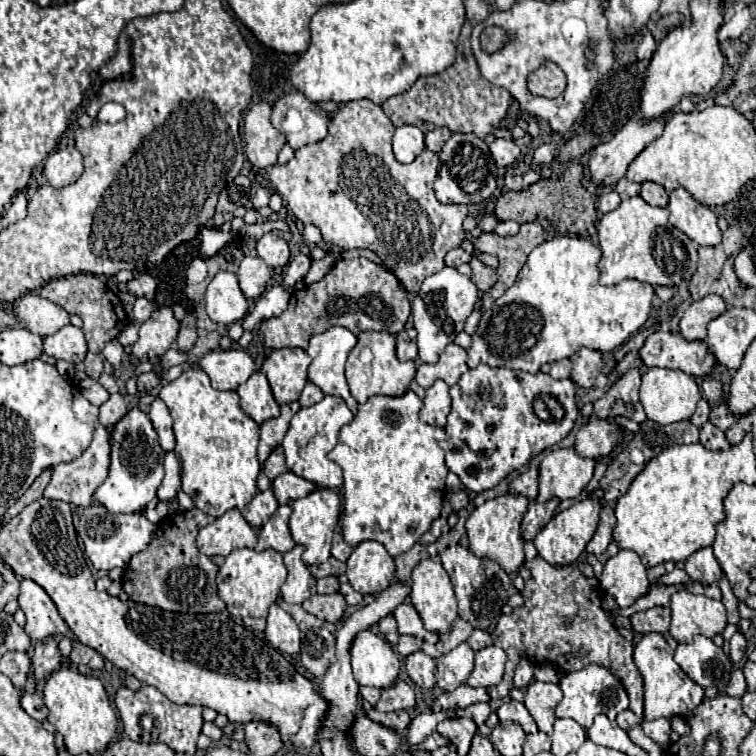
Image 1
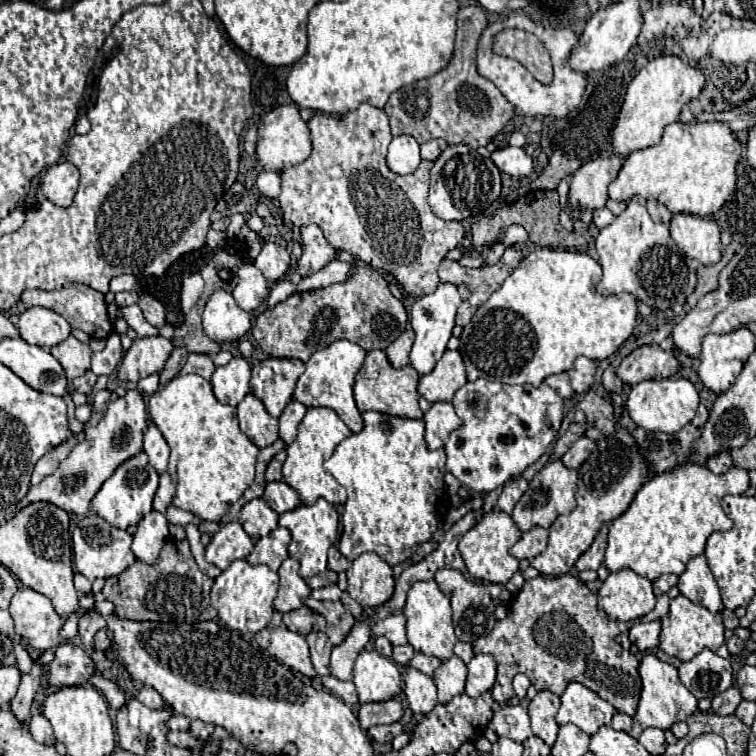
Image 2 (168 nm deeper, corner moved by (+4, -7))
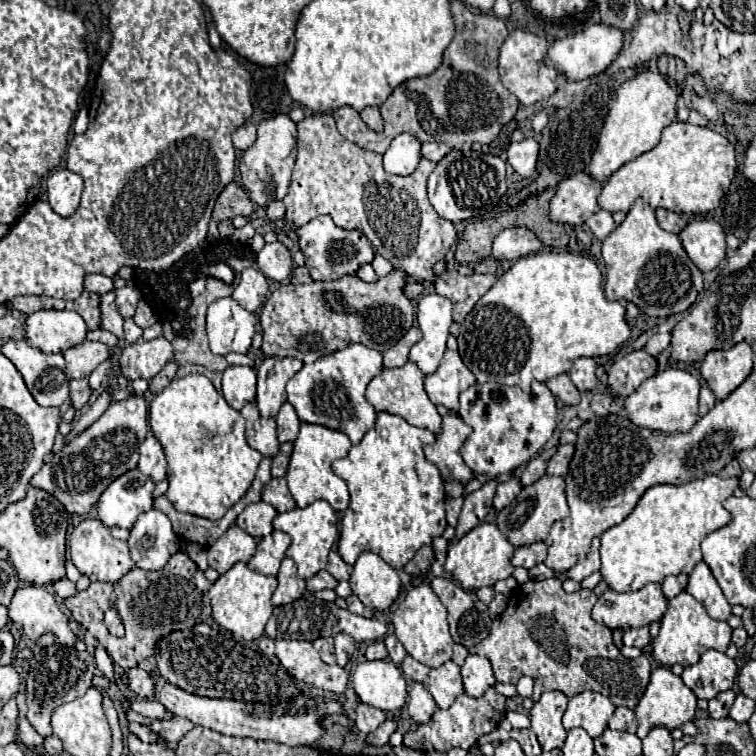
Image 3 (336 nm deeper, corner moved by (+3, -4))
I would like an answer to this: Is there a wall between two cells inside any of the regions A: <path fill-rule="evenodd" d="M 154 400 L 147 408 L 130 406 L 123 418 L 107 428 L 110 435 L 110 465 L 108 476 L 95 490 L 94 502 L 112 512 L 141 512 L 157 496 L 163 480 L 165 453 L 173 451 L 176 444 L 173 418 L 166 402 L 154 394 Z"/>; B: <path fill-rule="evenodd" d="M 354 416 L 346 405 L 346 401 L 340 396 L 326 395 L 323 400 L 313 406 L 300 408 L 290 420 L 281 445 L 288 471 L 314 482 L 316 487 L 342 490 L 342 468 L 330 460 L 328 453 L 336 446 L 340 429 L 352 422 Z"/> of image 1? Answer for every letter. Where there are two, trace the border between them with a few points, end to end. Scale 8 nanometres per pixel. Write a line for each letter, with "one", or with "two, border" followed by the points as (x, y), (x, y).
A: two, border (145, 409), (155, 431), (164, 453)
B: one

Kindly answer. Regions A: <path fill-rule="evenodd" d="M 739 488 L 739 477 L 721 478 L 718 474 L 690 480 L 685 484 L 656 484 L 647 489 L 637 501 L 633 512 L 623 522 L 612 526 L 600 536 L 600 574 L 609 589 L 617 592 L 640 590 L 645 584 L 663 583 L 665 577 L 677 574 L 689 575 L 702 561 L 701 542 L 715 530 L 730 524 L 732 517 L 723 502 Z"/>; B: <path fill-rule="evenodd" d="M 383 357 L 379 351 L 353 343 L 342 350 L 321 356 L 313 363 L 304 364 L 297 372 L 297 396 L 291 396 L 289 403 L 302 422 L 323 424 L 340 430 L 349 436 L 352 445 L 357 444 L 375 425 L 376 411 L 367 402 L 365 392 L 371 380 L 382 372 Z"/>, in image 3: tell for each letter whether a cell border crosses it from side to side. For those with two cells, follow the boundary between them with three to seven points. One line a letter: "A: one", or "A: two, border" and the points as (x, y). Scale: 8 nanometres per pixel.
A: one
B: one

